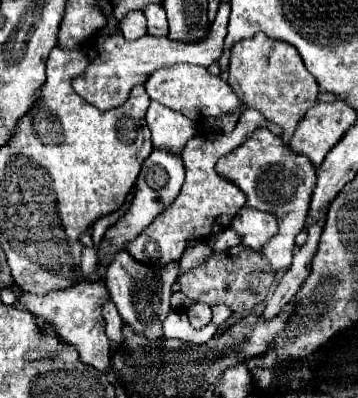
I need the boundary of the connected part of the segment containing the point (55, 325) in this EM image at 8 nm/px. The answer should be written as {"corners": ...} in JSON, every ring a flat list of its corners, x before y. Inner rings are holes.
{"corners":[[76,283,68,289,60,289,60,291,48,291,46,295,34,295,34,293,26,293,20,291,18,303,28,309,30,313,34,313,36,317,44,319,44,323,64,341,72,343,78,351,80,351,80,361,86,365,92,365,100,371,108,369,108,357,110,357,110,341,104,333,104,317,100,307,106,303,108,299,108,289,104,287,104,283]]}

